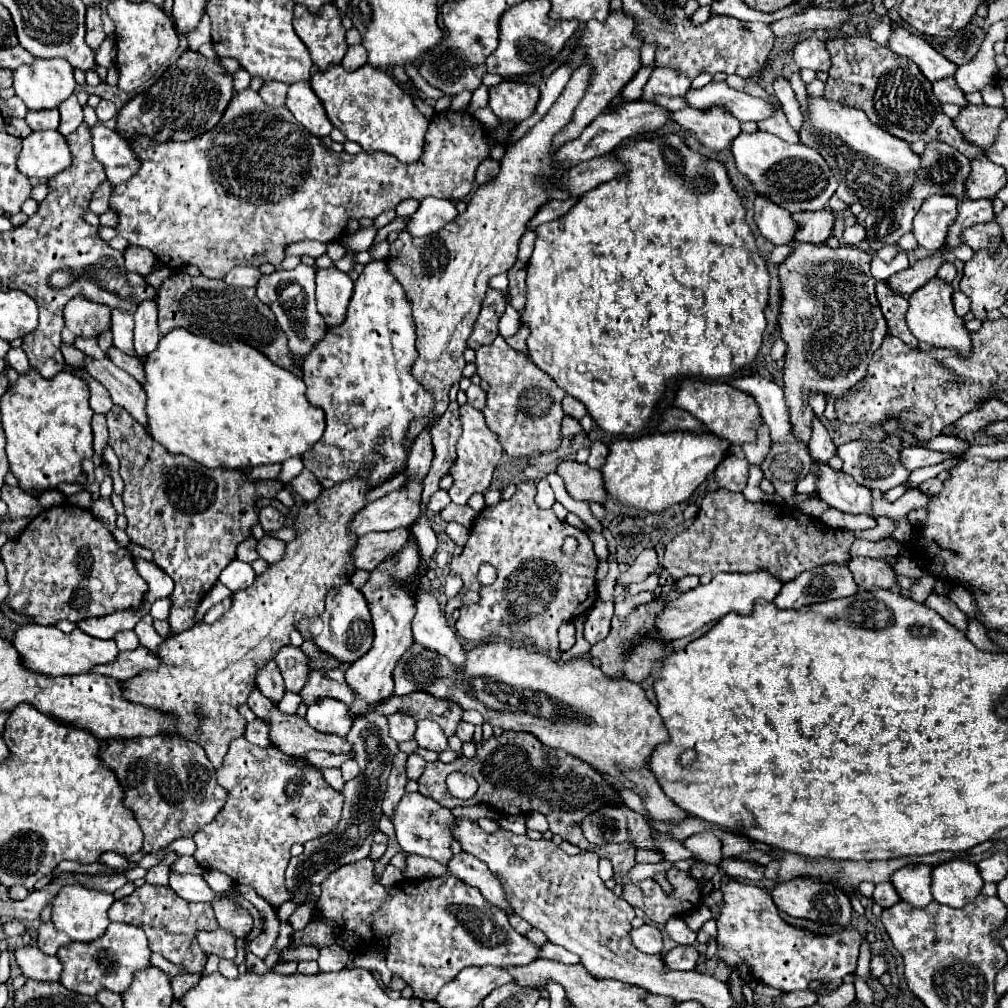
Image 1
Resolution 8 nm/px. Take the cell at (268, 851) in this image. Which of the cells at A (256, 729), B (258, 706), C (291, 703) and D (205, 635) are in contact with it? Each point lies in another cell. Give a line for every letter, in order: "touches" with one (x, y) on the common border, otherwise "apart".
A: touches (254, 743)
B: touches (282, 751)
C: apart
D: touches (227, 751)

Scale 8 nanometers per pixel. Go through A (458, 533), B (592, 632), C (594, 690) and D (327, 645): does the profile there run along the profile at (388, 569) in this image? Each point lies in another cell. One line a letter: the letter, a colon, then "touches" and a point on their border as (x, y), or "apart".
A: apart
B: apart
C: touches (396, 665)
D: touches (372, 626)

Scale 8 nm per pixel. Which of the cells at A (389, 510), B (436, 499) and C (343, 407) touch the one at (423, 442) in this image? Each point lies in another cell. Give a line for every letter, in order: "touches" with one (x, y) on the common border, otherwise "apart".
A: touches (414, 475)
B: apart
C: touches (407, 459)

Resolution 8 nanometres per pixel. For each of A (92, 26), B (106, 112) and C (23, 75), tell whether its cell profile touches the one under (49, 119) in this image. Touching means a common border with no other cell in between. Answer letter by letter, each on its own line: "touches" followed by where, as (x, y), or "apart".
A: apart
B: apart
C: touches (43, 109)

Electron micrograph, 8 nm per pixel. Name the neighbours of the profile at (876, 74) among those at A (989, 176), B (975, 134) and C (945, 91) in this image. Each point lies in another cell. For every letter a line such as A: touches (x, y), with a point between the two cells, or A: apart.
A: touches (976, 155)
B: touches (963, 137)
C: touches (934, 93)

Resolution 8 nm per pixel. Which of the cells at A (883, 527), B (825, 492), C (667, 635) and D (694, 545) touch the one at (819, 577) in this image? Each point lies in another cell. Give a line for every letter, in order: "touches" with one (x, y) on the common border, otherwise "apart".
A: apart
B: apart
C: touches (777, 592)
D: touches (815, 567)

